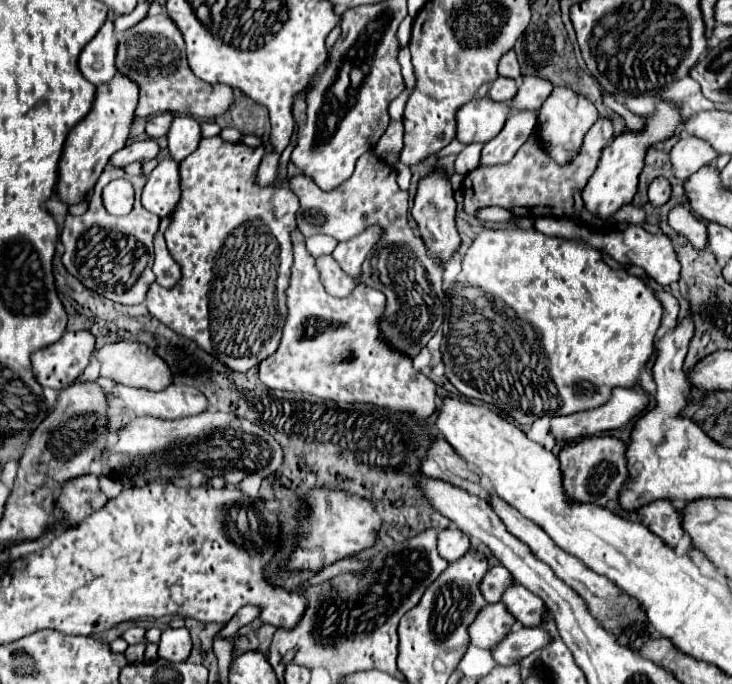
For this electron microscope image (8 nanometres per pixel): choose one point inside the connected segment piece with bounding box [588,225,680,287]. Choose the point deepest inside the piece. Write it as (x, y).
(654, 253)

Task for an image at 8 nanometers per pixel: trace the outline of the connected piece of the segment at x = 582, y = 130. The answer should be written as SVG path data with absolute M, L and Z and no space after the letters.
M554 87L550 97L542 105L542 109L538 111L538 137L542 139L548 155L556 163L564 165L578 155L578 151L580 151L578 147L582 145L582 139L584 139L586 131L594 125L596 119L598 119L598 111L590 103L590 99L586 99L586 95L576 93L570 87L568 89L566 87Z

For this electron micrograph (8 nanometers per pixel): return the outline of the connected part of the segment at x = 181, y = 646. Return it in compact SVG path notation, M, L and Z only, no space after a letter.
M186 627L166 629L158 643L158 655L172 663L186 661L190 655L190 649L192 649L192 641L190 641L190 633Z

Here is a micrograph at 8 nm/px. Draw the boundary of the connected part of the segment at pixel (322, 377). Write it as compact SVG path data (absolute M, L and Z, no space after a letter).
M294 229L294 267L288 295L288 319L278 351L258 367L260 379L270 389L302 391L340 403L372 403L398 411L414 411L426 419L436 407L436 383L412 367L410 357L390 349L378 331L386 297L358 285L346 299L326 293L314 257L308 255L304 235Z

